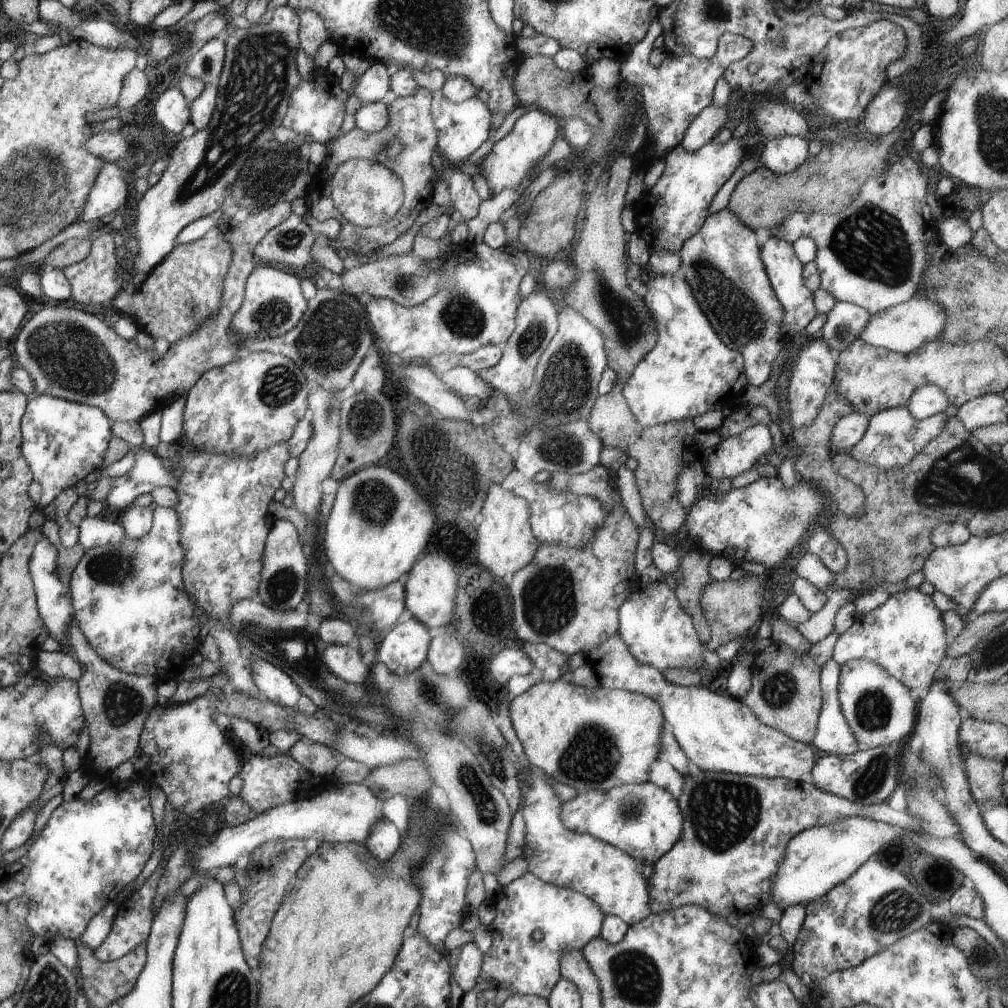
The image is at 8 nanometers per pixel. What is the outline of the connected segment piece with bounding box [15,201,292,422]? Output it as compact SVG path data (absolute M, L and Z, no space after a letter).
M280 201L267 209L250 214L245 221L233 223L233 228L227 231L228 240L232 240L231 251L236 252L236 257L232 257L232 260L236 260L236 264L232 264L232 272L227 272L222 306L194 334L188 335L186 339L180 339L178 343L172 343L164 356L160 356L154 348L144 350L138 347L134 339L126 340L115 329L110 328L104 320L100 320L93 314L86 314L84 310L78 310L77 307L58 303L58 306L46 306L31 314L28 323L24 324L23 330L17 336L15 353L20 366L31 374L35 382L36 394L44 393L67 401L75 401L78 404L101 408L115 421L140 421L149 413L168 408L173 403L172 396L177 398L180 393L189 391L199 382L203 372L214 367L226 366L234 362L234 359L242 358L240 347L236 345L228 330L230 330L233 316L238 314L246 298L248 275L256 268L254 246L290 214L292 214L291 202Z

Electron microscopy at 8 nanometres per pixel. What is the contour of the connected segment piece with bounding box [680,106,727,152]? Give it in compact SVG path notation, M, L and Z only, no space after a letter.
M711 106L700 112L692 122L680 146L688 152L696 152L714 140L717 132L724 126L727 118L726 108Z

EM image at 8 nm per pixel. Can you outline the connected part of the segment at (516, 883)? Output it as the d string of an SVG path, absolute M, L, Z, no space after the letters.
M530 872L524 873L510 882L508 886L503 886L493 898L488 900L488 904L495 908L497 916L487 926L493 940L490 950L483 958L479 982L491 980L492 986L489 989L499 990L510 986L513 994L538 995L545 999L551 995L555 984L562 979L560 960L562 960L563 952L581 950L592 939L598 938L606 916L592 897L574 889L567 889L540 880L540 877L534 876Z

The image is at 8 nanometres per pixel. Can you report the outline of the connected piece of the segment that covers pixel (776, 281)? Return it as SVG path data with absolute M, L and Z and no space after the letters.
M770 235L763 238L762 244L761 258L763 258L768 276L771 277L772 288L775 289L776 296L779 297L786 309L783 331L786 333L788 342L790 342L794 334L806 328L817 315L814 293L808 288L806 278L802 278L802 263L794 256L794 248L792 248L791 242Z

